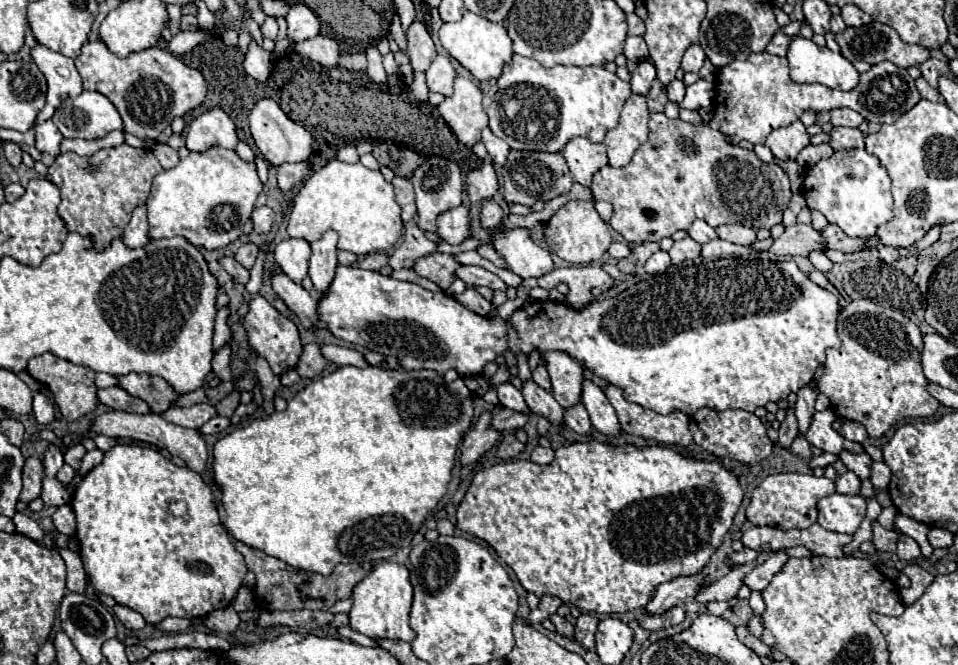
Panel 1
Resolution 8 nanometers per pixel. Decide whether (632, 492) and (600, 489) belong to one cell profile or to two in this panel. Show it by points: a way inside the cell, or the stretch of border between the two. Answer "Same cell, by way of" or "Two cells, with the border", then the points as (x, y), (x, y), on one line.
Same cell, by way of (612, 480)

